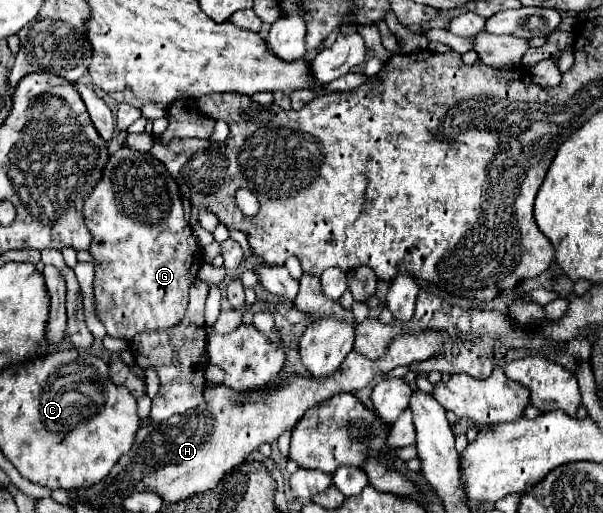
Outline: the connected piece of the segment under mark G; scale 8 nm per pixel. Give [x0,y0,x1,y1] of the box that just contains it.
[83,148,203,342]

